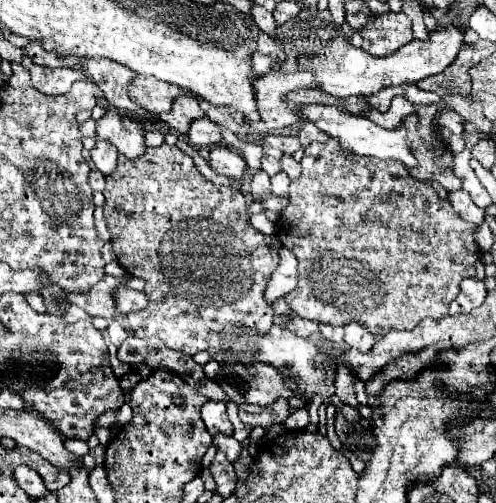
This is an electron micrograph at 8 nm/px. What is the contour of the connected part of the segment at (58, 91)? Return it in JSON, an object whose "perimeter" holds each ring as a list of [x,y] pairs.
{"perimeter":[[[27,65],[31,73],[31,83],[45,95],[63,95],[71,89],[75,81],[85,81],[87,77],[81,71],[73,71],[69,67],[47,69],[39,65]]]}

